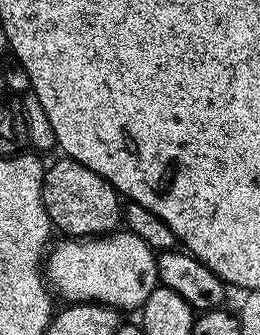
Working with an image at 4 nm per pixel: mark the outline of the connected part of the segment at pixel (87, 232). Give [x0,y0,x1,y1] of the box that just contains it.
[43,158,116,238]

